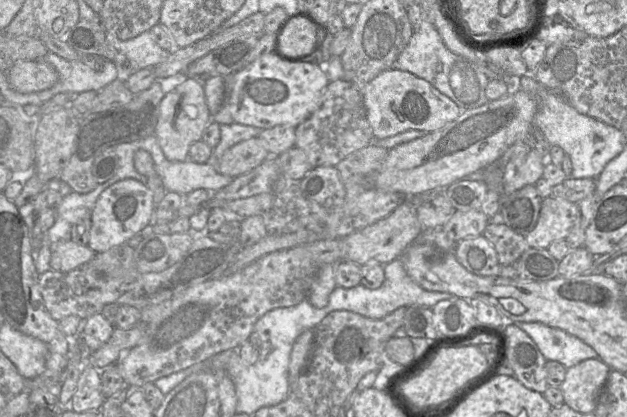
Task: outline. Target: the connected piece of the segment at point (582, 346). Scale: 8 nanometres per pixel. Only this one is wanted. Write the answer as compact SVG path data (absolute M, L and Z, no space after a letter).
M513 322L536 343L546 361L558 361L566 368L590 359L598 353L578 337L539 322Z

